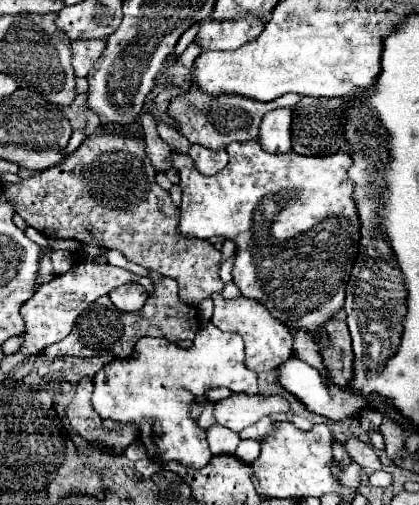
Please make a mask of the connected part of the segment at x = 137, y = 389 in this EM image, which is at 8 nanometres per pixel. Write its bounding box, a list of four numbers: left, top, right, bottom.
[93,322,257,468]

